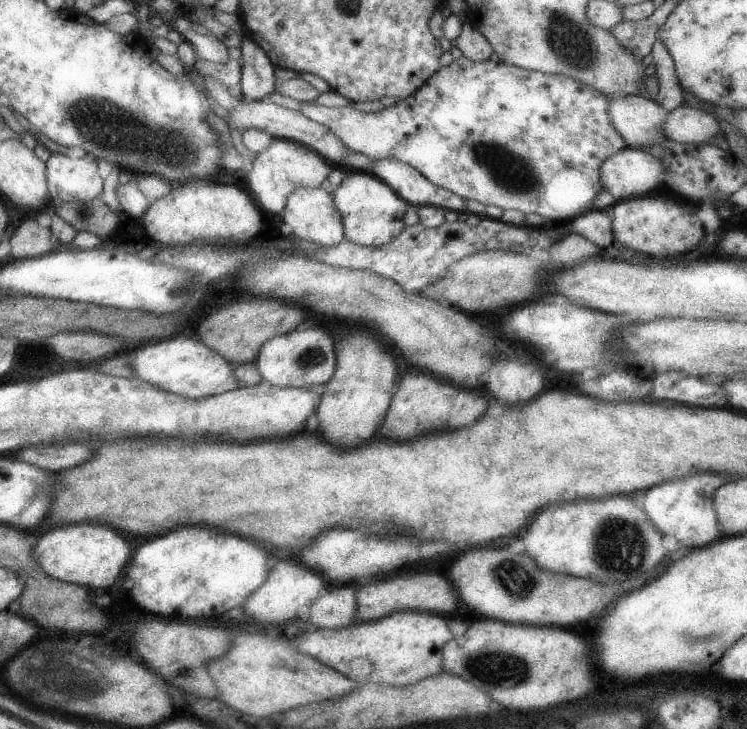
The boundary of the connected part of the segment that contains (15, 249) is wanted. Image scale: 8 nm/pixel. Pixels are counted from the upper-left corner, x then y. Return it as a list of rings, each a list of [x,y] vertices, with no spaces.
[[[25,220],[15,229],[14,233],[8,238],[9,254],[12,259],[33,258],[47,254],[59,245],[59,242],[51,234],[51,231],[46,227],[41,227],[35,220]]]

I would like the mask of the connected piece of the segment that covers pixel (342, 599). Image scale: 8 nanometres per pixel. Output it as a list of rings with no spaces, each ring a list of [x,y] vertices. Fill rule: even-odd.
[[[331,586],[309,606],[309,622],[319,629],[337,629],[350,626],[356,618],[356,588]]]

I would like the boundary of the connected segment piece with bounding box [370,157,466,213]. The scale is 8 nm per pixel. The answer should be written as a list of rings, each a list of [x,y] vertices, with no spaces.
[[[393,158],[372,159],[370,173],[385,182],[409,205],[430,205],[455,213],[466,212],[463,199],[445,188],[433,185],[415,168]]]

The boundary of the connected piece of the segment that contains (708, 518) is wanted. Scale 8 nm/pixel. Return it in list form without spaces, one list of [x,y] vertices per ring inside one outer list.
[[[697,472],[693,476],[685,476],[649,488],[644,492],[645,498],[641,506],[649,521],[662,536],[673,536],[678,542],[685,542],[690,549],[705,547],[721,536],[713,509],[713,496],[719,486],[730,480],[730,476],[705,476],[705,472]]]

